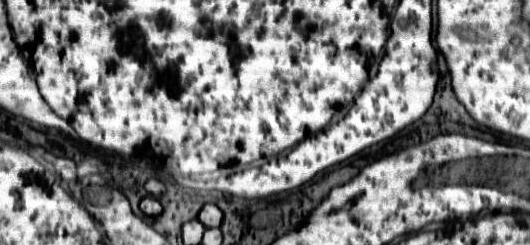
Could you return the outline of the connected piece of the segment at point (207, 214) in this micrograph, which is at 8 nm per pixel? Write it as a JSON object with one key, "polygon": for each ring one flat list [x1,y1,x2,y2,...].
{"polygon":[[205,204,203,210,199,212,199,222,205,228,219,228,221,220,223,220,223,212,215,204]]}

